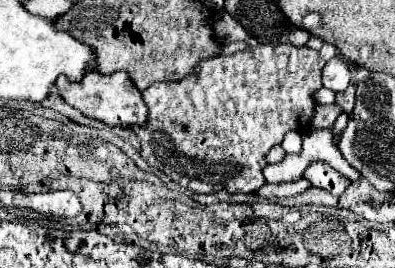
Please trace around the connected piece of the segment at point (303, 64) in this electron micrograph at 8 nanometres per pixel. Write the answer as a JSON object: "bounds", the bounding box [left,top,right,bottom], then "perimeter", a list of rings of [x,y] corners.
{"bounds":[132,44,324,194],"perimeter":[[[258,44],[256,48],[252,50],[244,50],[244,52],[234,52],[234,54],[228,54],[228,56],[214,56],[210,60],[204,60],[204,64],[200,64],[198,68],[198,76],[188,76],[180,82],[160,82],[152,84],[148,90],[144,90],[144,102],[150,110],[150,118],[144,126],[138,126],[138,128],[132,128],[138,138],[140,138],[140,144],[142,144],[142,158],[156,170],[164,172],[166,176],[170,176],[174,182],[178,182],[180,186],[184,188],[190,188],[194,192],[202,192],[202,194],[208,194],[208,192],[220,192],[220,190],[226,190],[230,194],[236,194],[236,192],[256,192],[260,186],[266,184],[266,178],[262,174],[262,170],[268,166],[268,160],[266,160],[266,154],[272,146],[280,144],[284,134],[290,132],[290,130],[298,130],[298,132],[304,132],[312,120],[312,112],[316,110],[316,98],[314,98],[314,92],[318,88],[322,88],[322,68],[324,68],[324,60],[320,58],[320,54],[308,46],[302,46],[302,48],[296,48],[292,44]]]}

